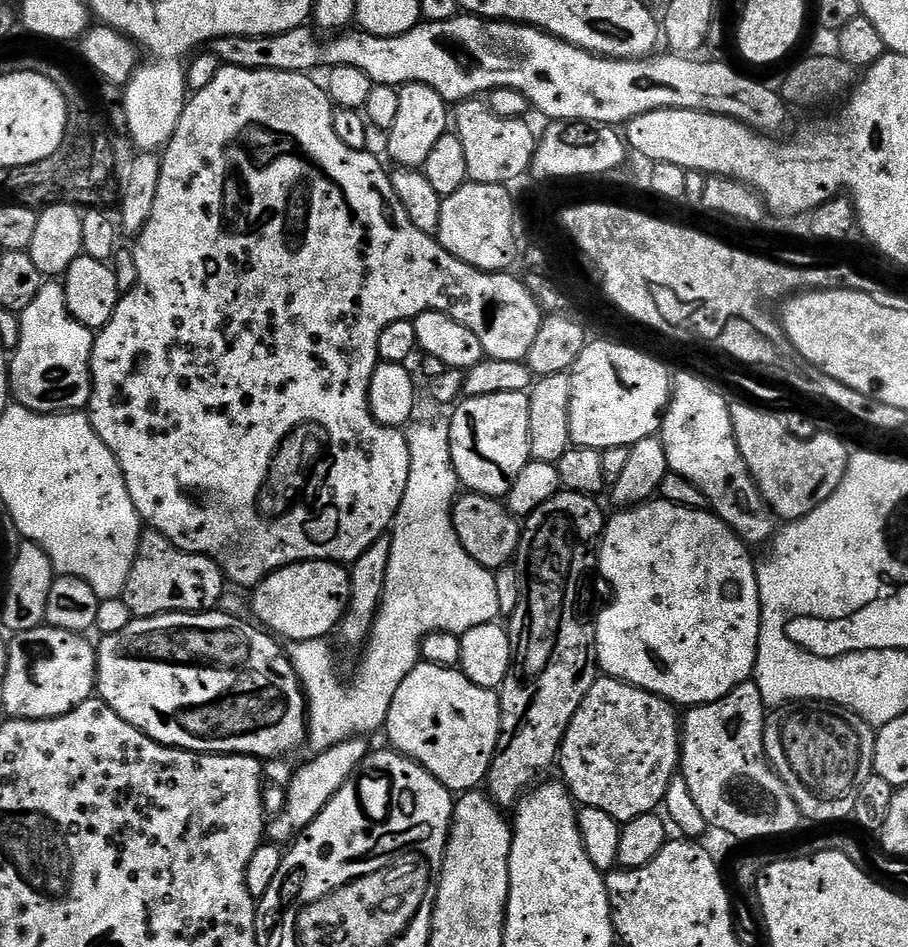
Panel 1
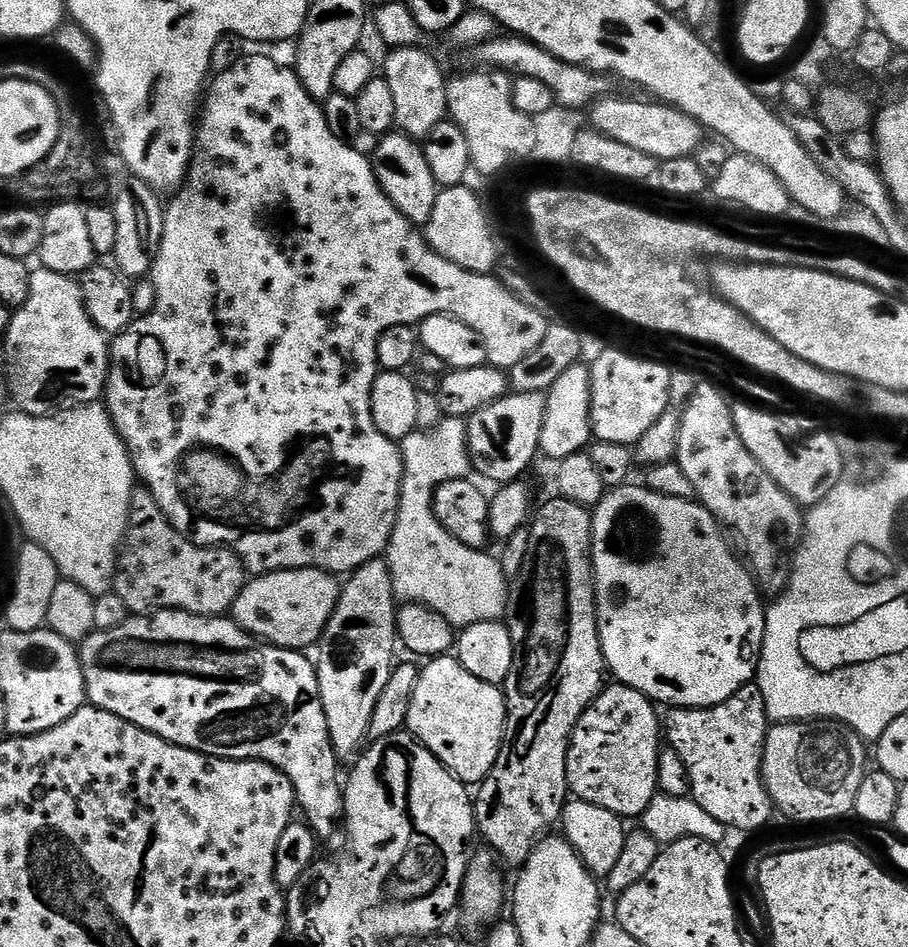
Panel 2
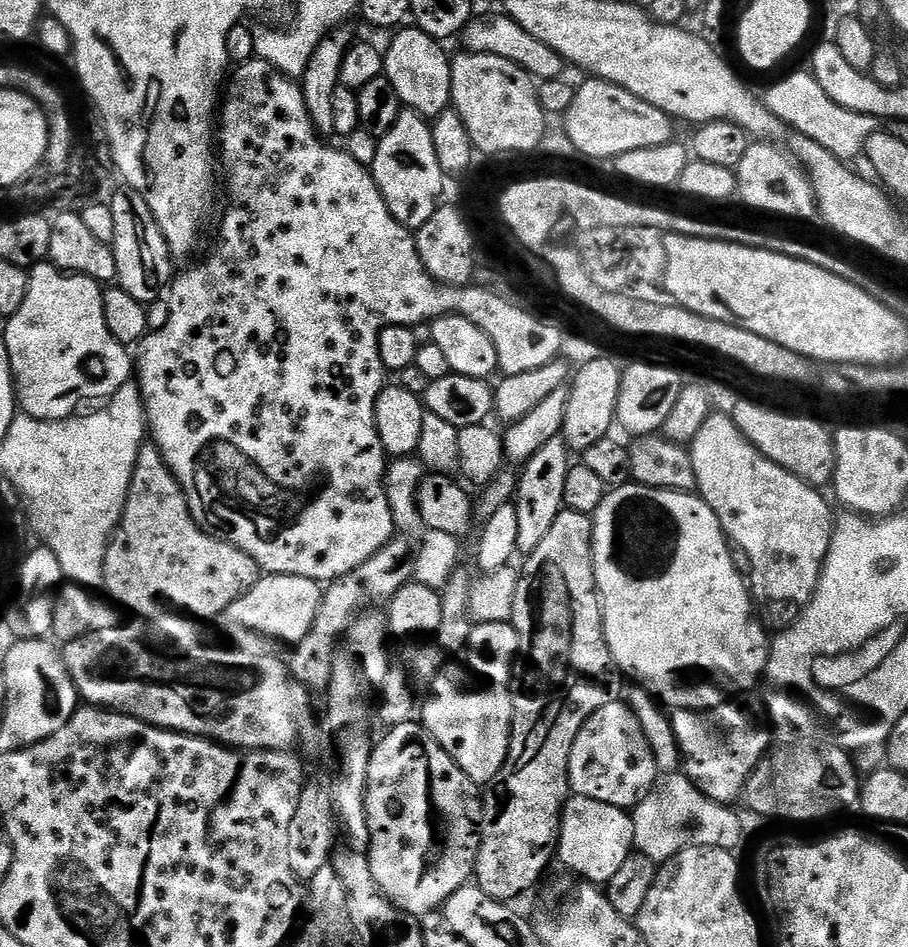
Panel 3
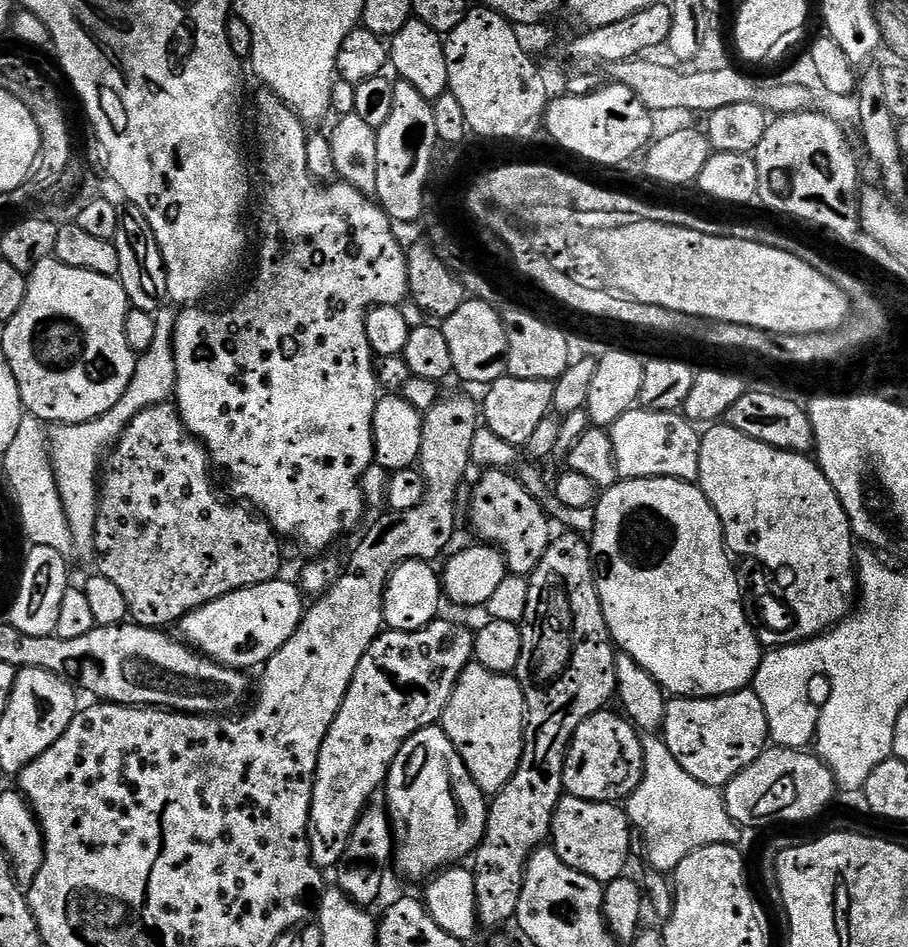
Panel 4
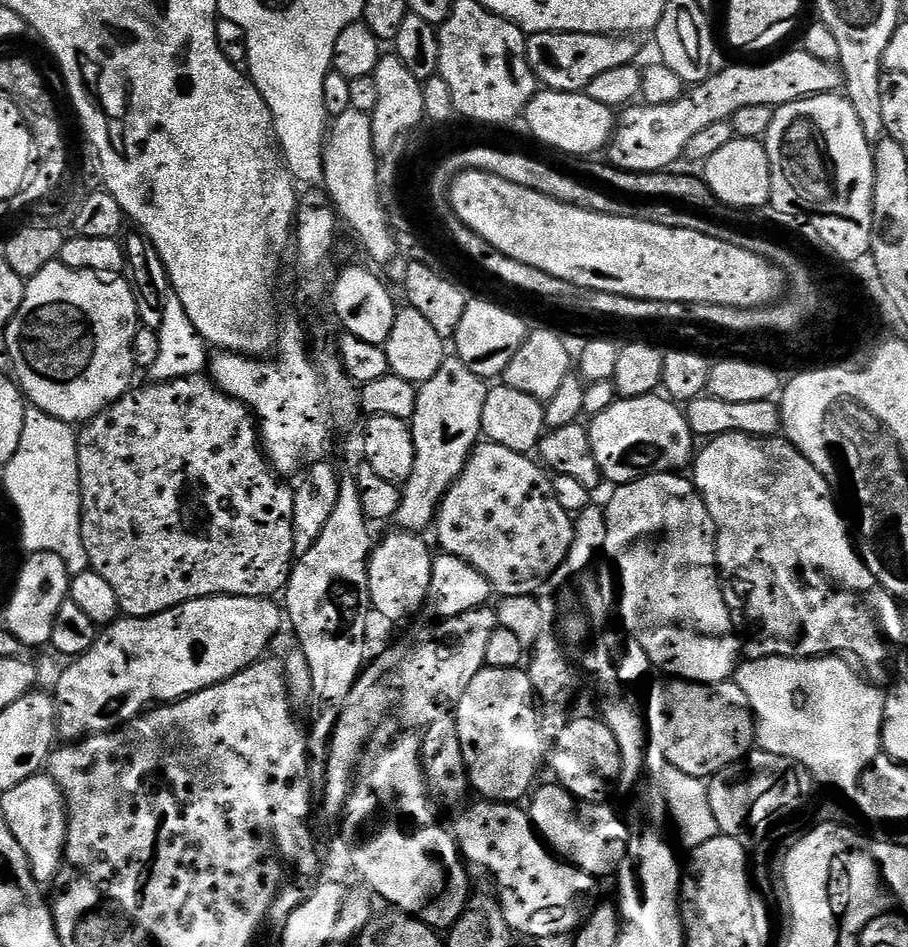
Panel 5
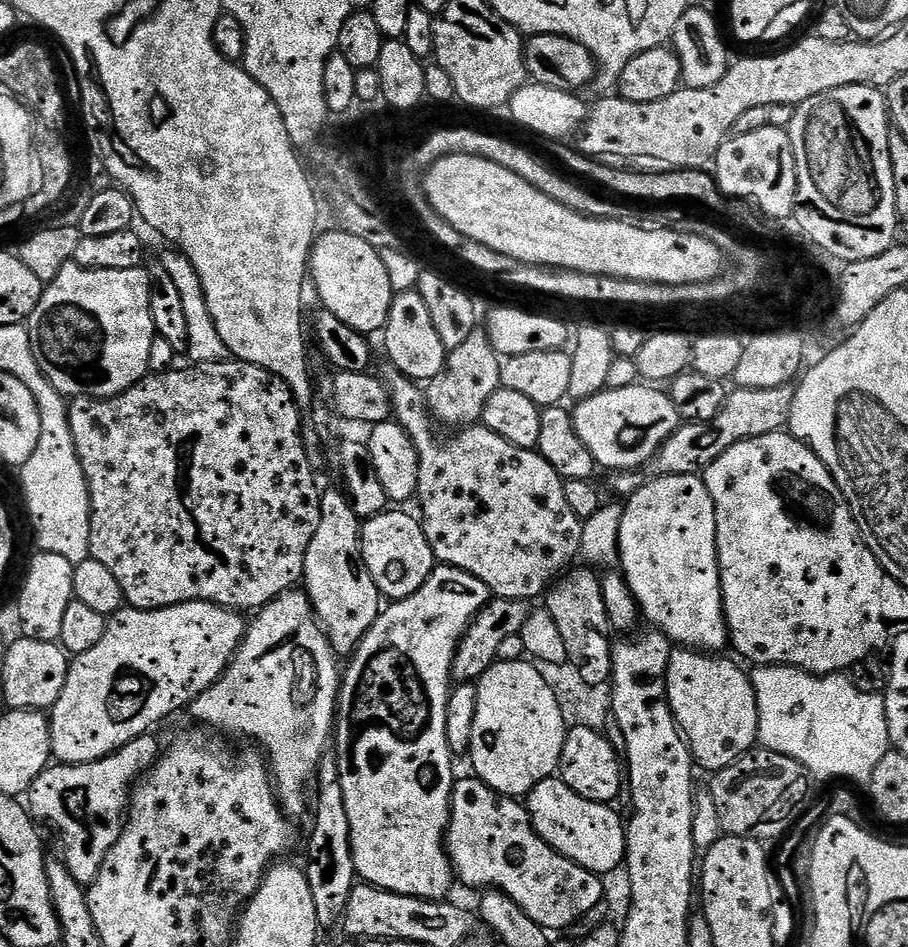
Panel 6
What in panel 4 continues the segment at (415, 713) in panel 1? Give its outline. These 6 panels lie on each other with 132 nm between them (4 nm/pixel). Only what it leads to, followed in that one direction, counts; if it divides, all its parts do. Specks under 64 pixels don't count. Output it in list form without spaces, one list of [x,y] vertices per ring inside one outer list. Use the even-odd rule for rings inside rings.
[[[471,663],[464,669],[456,688],[452,691],[452,700],[442,717],[442,727],[450,742],[458,750],[462,762],[467,766],[472,781],[485,794],[503,792],[505,786],[516,777],[520,760],[524,756],[526,743],[526,705],[524,688],[515,675],[503,672],[491,672],[481,664]]]

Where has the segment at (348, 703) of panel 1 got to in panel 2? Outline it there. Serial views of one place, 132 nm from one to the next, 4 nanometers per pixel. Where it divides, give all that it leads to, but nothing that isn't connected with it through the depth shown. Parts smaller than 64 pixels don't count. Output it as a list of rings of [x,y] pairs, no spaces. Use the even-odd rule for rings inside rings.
[[[449,416],[440,421],[439,424],[434,425],[428,431],[413,430],[399,441],[400,453],[404,459],[404,481],[402,482],[402,490],[400,491],[400,512],[396,516],[396,525],[392,531],[392,541],[388,543],[388,550],[386,553],[386,559],[388,562],[388,569],[392,575],[392,589],[395,590],[397,597],[401,601],[410,604],[425,604],[426,607],[432,608],[438,614],[442,614],[442,618],[446,618],[446,622],[450,622],[453,628],[457,630],[463,630],[469,628],[472,624],[478,622],[486,622],[487,620],[500,620],[505,615],[508,607],[508,601],[510,599],[510,584],[505,579],[503,574],[503,568],[500,565],[499,559],[495,555],[487,556],[487,551],[479,548],[471,548],[464,545],[444,528],[442,522],[435,516],[435,510],[433,508],[433,500],[435,498],[435,492],[438,490],[440,484],[450,482],[451,480],[465,479],[473,471],[472,457],[468,455],[468,425],[464,420],[459,420],[453,416]]]

